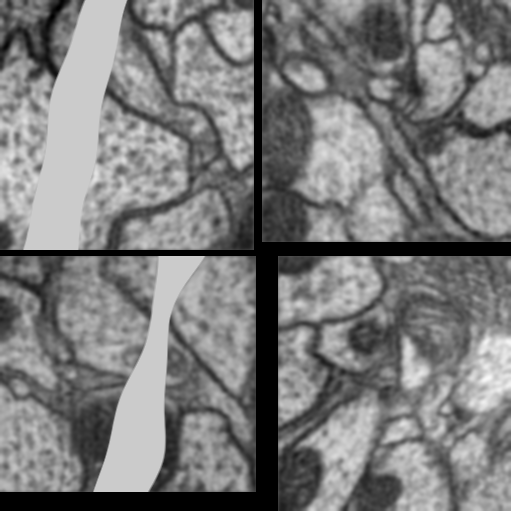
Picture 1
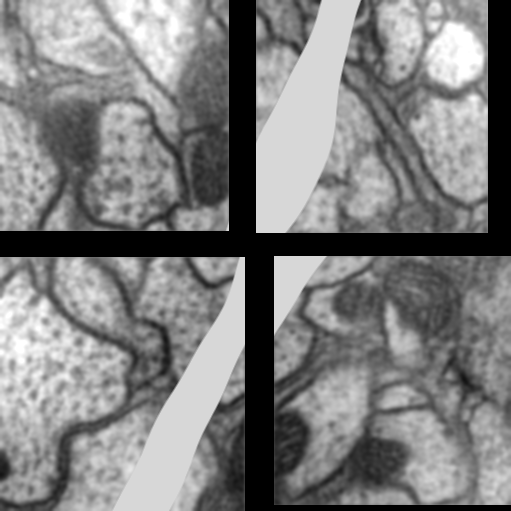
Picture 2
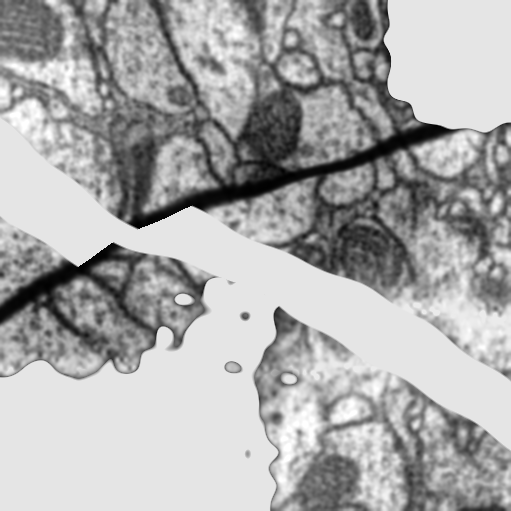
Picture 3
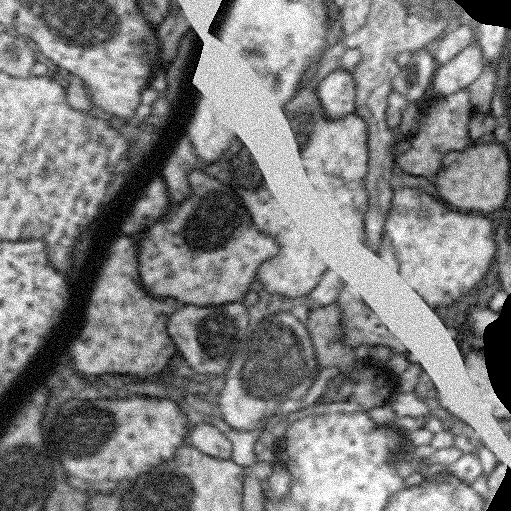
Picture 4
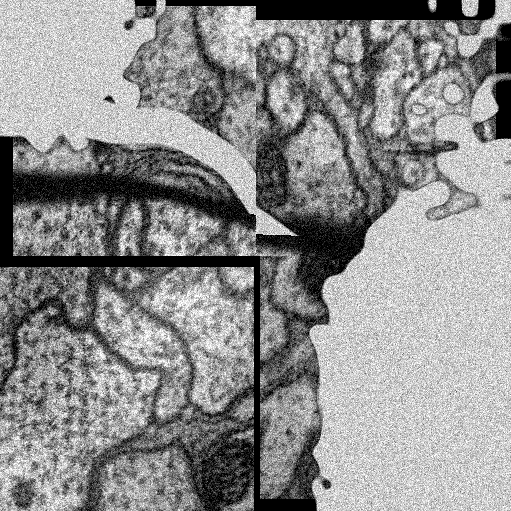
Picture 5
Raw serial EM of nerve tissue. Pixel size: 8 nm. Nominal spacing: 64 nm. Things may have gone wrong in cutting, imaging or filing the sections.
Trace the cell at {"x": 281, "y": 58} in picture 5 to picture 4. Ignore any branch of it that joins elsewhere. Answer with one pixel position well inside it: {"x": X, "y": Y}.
{"x": 351, "y": 58}

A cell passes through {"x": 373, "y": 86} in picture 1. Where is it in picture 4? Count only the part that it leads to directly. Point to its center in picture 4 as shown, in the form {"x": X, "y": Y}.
{"x": 397, "y": 104}

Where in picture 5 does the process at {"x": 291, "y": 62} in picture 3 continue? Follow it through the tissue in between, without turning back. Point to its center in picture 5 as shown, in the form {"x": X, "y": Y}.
{"x": 287, "y": 103}

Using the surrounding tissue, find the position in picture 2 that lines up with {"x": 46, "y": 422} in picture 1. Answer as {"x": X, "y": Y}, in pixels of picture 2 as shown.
{"x": 10, "y": 122}

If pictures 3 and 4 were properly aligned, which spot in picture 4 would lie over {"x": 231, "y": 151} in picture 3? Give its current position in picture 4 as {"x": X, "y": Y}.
{"x": 191, "y": 159}

